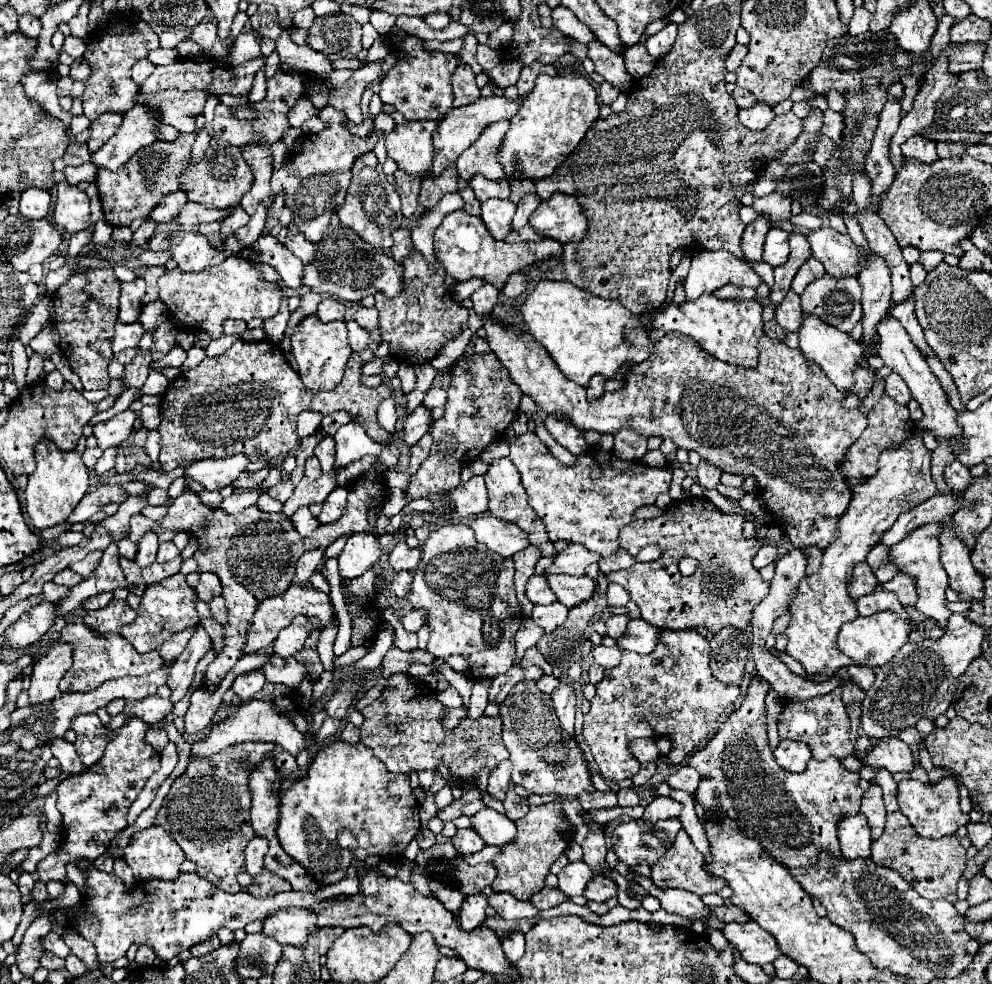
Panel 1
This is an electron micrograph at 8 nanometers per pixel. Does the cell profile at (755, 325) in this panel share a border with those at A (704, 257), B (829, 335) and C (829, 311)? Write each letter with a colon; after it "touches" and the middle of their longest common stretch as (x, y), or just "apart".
A: touches (699, 297)
B: apart
C: apart

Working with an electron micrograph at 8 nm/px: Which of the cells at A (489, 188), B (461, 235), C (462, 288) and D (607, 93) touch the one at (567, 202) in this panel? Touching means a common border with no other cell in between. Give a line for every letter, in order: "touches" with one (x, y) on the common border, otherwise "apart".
A: apart
B: touches (553, 238)
C: apart
D: apart

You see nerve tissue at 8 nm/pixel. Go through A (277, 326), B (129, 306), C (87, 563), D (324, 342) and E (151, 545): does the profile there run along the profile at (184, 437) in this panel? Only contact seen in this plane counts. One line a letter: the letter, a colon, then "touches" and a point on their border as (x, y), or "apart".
A: touches (272, 341)
B: apart
C: apart
D: touches (327, 389)
E: apart

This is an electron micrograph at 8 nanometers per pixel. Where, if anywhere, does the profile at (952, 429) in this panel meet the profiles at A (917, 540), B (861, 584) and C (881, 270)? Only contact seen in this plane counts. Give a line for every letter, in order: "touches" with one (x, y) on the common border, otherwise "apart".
A: apart
B: apart
C: touches (879, 322)

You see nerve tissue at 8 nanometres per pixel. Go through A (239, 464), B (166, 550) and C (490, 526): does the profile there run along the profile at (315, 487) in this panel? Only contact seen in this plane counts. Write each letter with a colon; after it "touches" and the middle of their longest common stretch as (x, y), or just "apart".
A: apart
B: apart
C: apart

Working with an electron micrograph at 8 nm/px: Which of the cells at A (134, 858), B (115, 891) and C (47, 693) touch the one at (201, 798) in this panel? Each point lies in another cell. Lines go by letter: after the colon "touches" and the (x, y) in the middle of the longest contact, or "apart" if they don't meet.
A: touches (172, 839)
B: touches (215, 885)
C: apart

